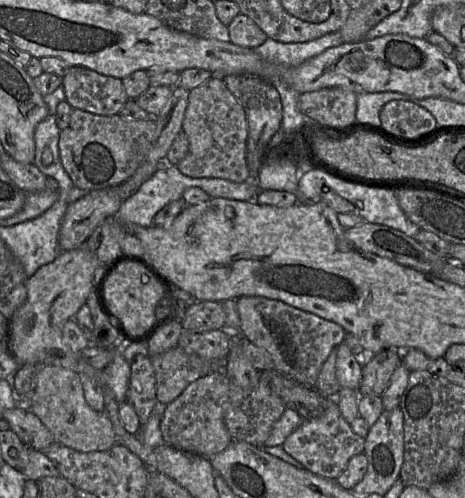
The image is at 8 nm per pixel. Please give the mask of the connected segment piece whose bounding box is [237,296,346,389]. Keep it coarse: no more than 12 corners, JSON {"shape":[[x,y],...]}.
{"shape":[[237,299],[242,335],[315,388],[339,324],[279,300]]}

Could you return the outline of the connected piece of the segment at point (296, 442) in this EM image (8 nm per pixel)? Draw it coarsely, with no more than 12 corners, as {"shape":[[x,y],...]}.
{"shape":[[327,397],[282,444],[312,473],[336,480],[365,438]]}

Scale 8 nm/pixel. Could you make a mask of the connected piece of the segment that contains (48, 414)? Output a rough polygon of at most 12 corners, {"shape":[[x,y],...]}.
{"shape":[[37,373],[29,410],[56,442],[80,452],[117,444],[82,376]]}

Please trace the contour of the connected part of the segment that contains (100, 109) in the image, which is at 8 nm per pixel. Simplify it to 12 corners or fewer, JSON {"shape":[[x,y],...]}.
{"shape":[[83,66],[62,77],[65,101],[97,115],[118,114],[122,80]]}

